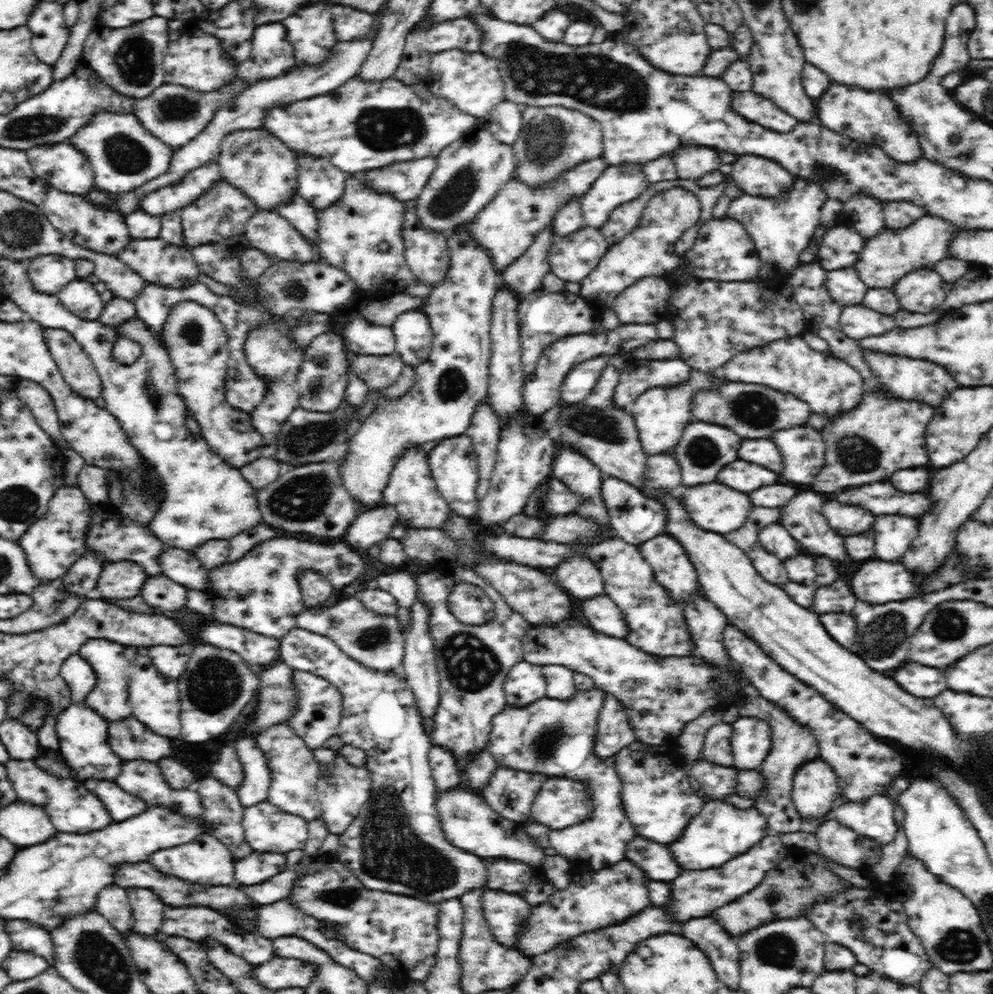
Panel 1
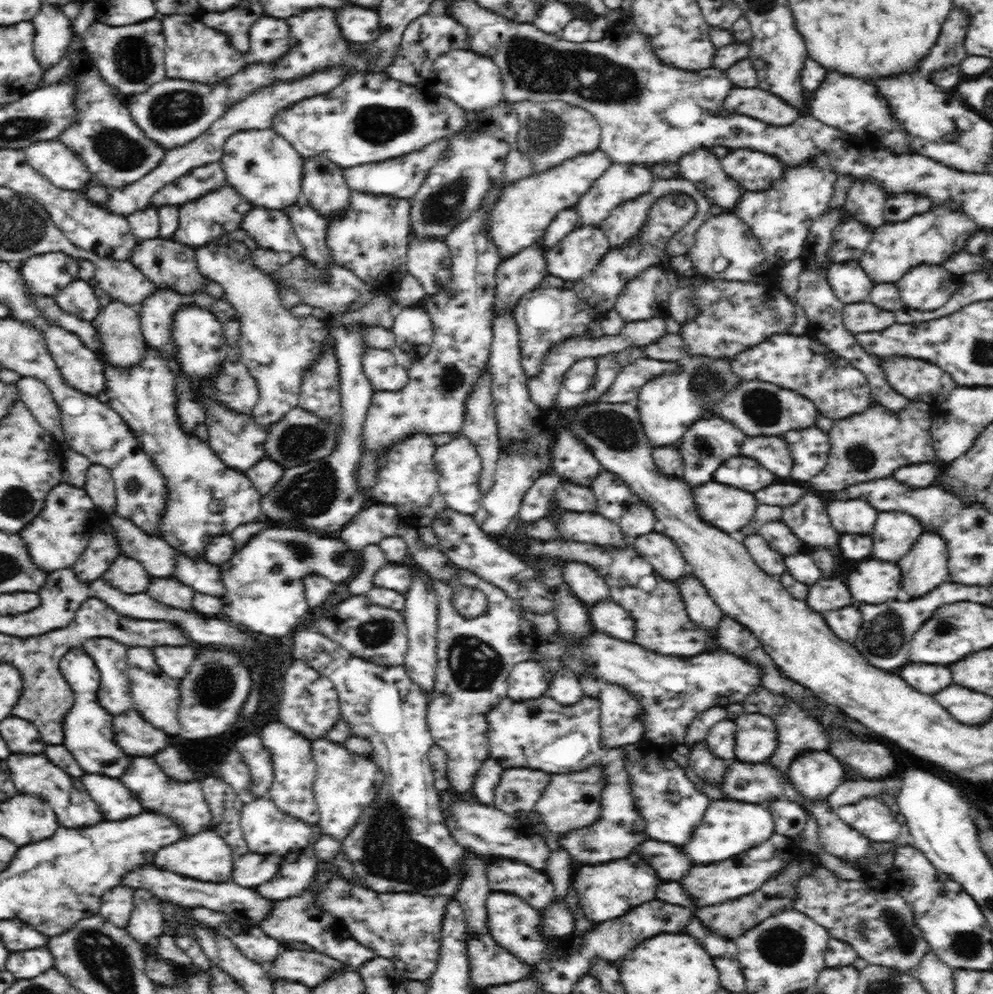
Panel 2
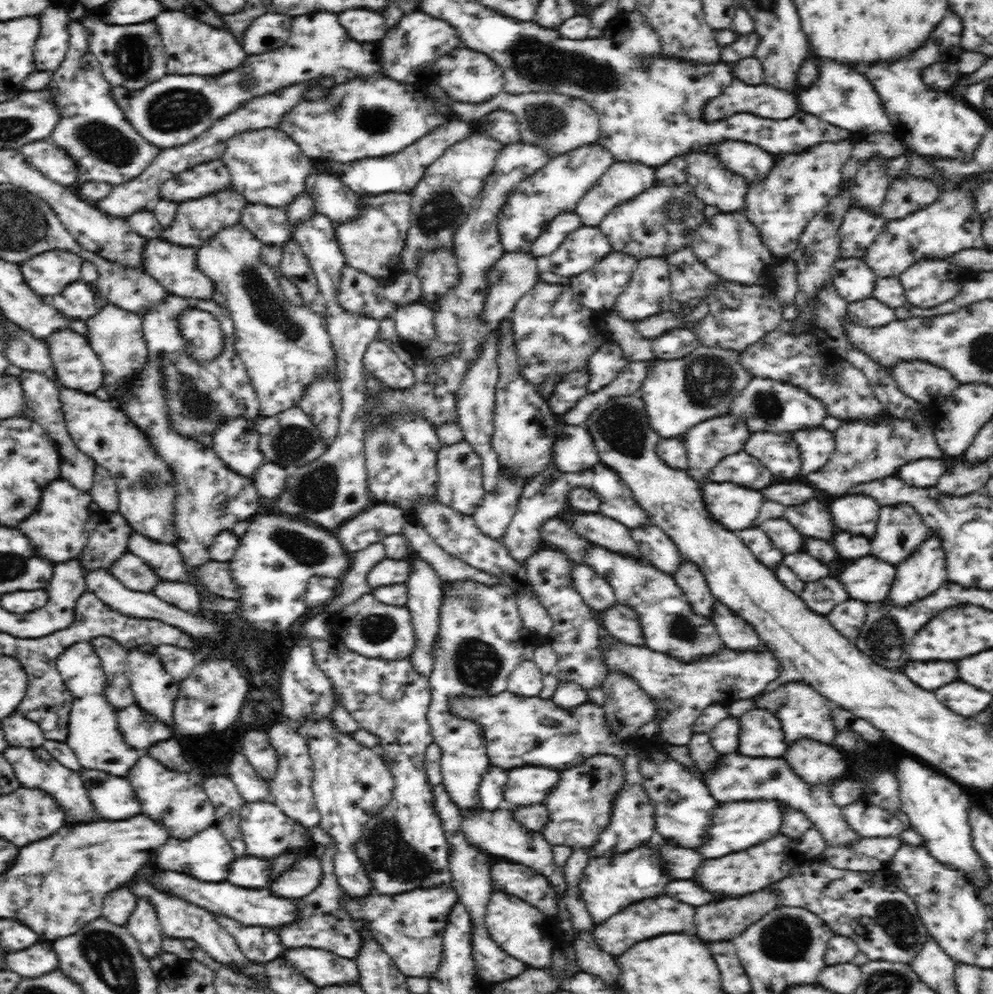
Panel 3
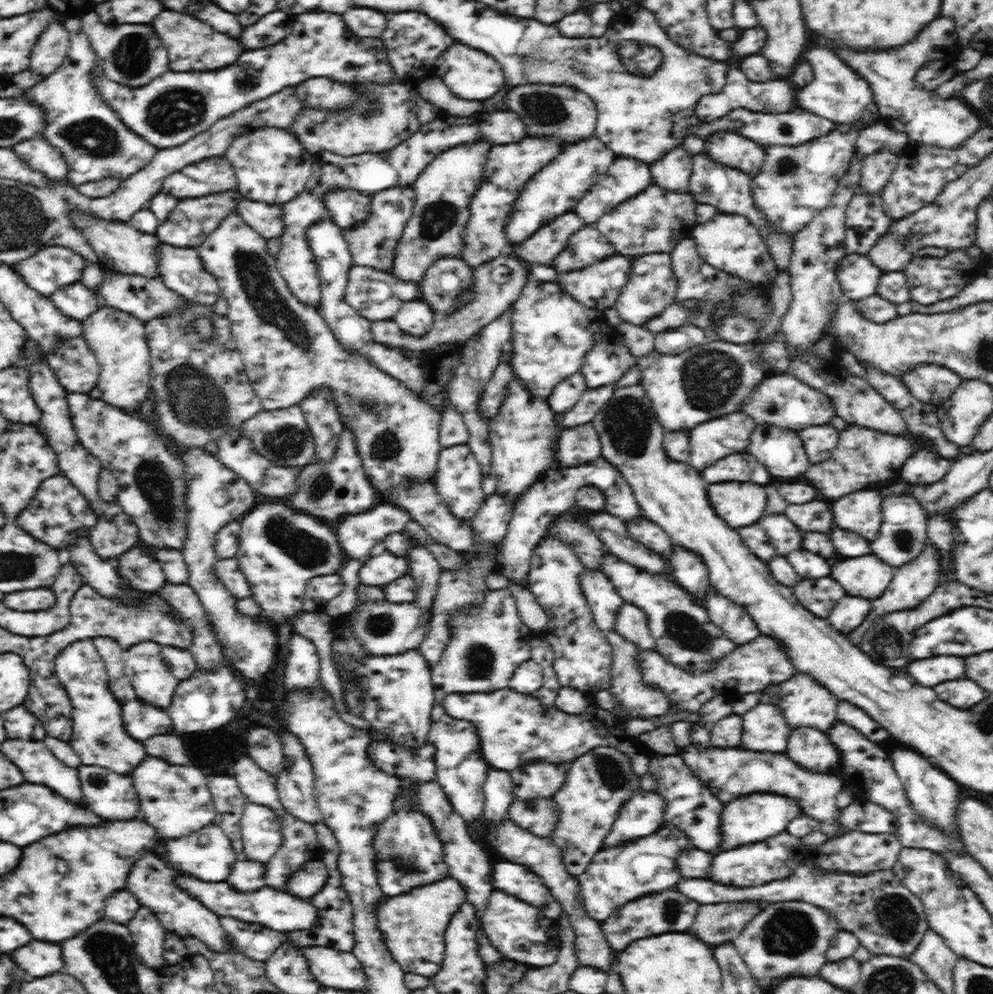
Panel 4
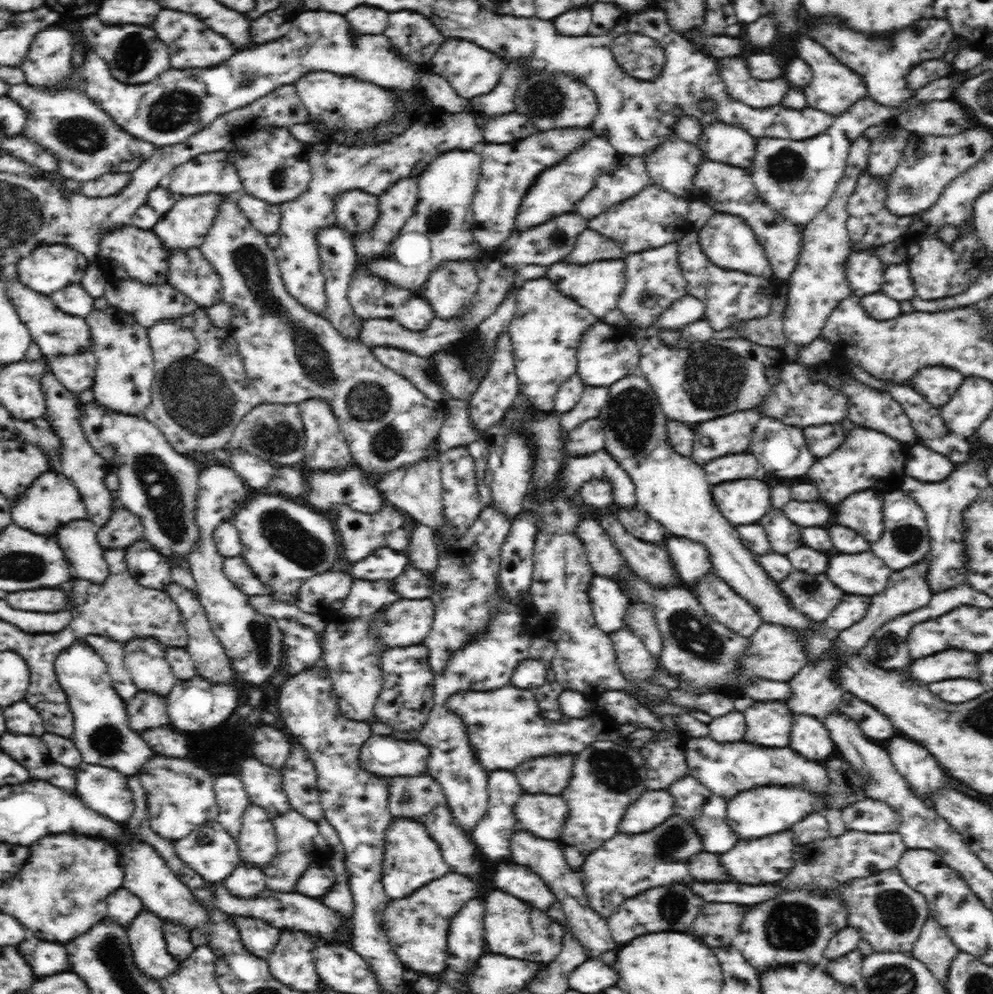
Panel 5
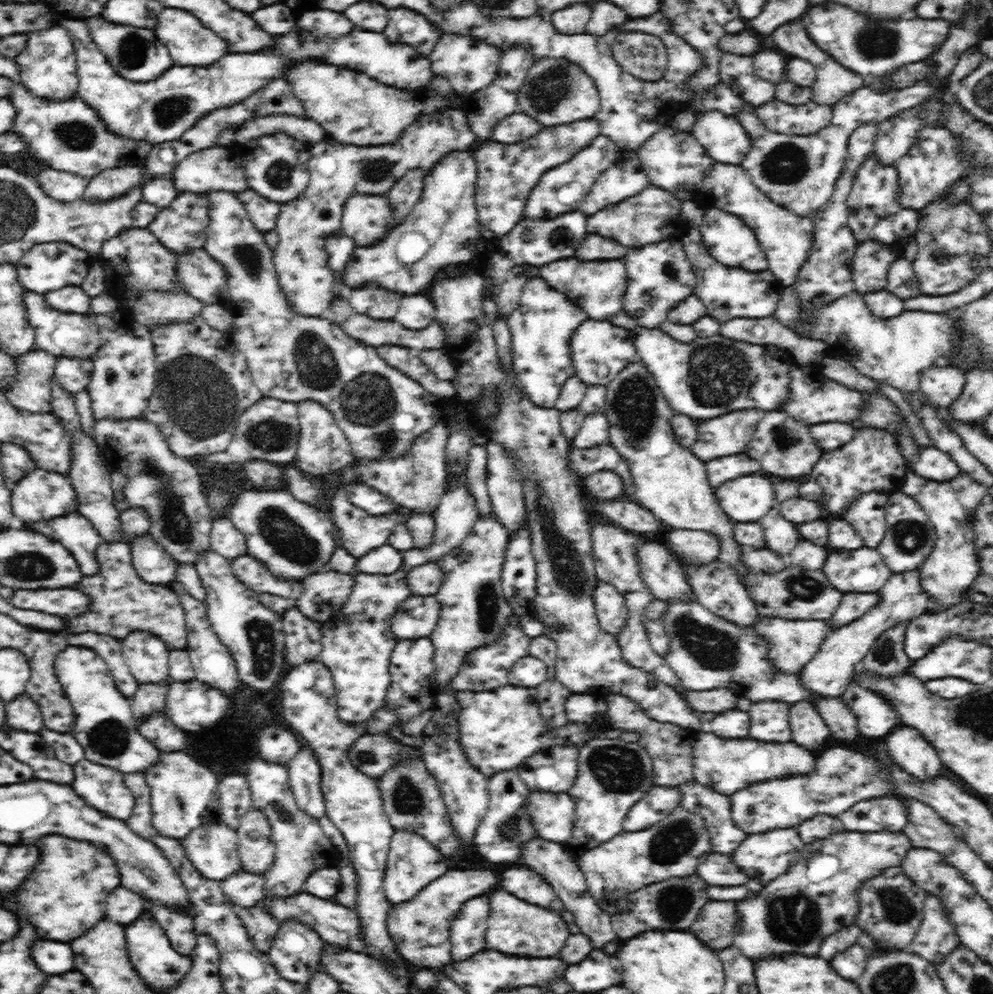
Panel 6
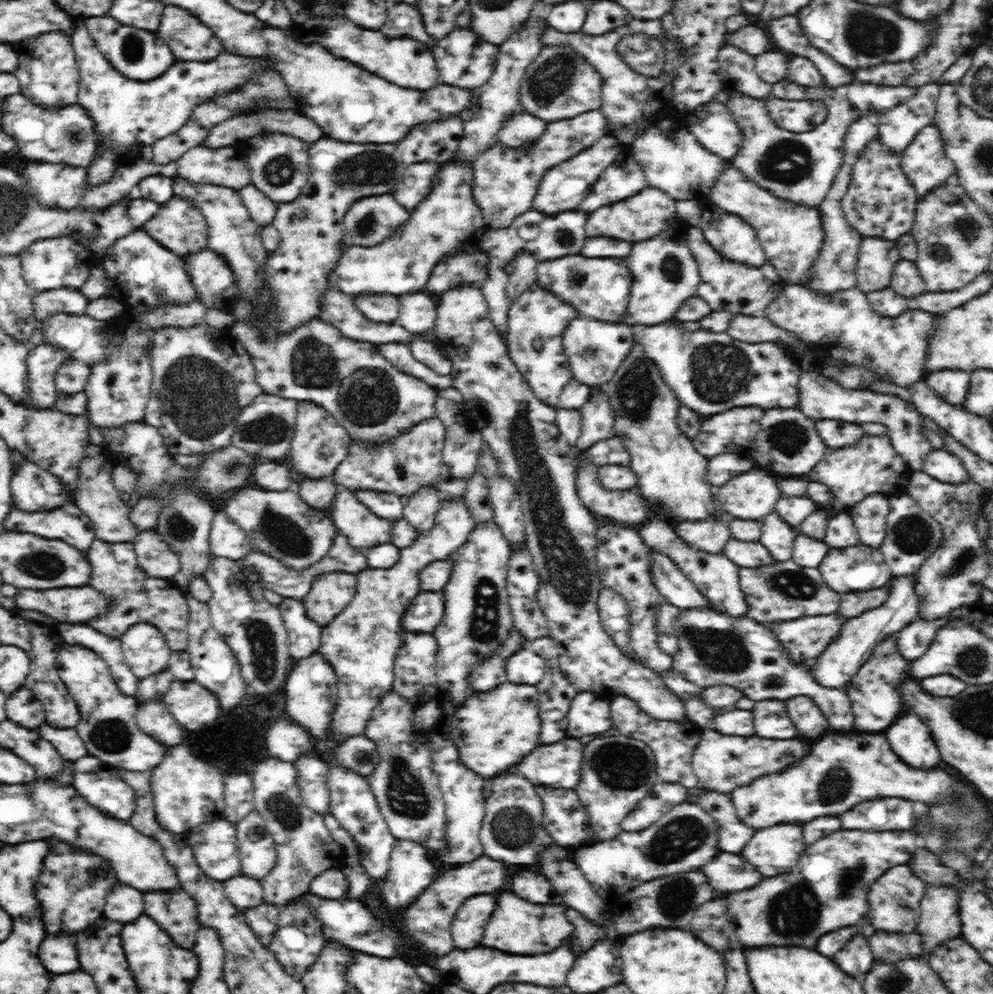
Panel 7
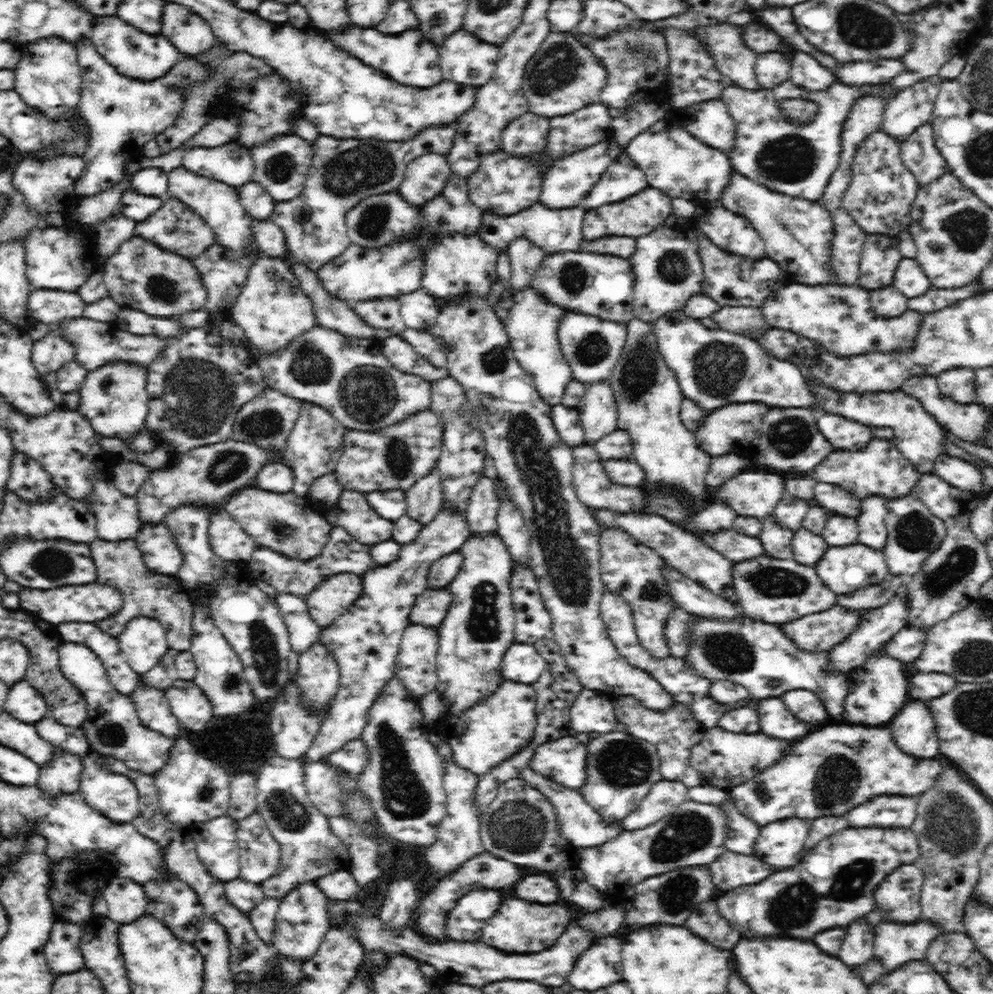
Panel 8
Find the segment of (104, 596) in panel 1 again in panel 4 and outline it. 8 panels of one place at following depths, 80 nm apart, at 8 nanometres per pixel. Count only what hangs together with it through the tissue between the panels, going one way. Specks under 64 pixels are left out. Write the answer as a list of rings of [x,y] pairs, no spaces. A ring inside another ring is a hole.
[[[133,547],[118,558],[118,573],[136,593],[157,594],[167,584],[160,564],[141,548]]]

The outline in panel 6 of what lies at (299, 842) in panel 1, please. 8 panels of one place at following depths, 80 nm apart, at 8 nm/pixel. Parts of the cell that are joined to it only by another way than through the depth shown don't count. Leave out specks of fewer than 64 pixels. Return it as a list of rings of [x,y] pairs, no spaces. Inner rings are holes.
[[[250,808],[240,819],[236,831],[241,868],[263,875],[275,857],[275,842],[271,839],[271,826],[266,815]]]

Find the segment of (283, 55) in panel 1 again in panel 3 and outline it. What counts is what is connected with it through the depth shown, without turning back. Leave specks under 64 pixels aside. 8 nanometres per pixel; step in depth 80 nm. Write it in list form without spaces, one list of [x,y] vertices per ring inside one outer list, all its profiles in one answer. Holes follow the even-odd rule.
[[[268,12],[252,21],[244,34],[243,50],[246,56],[266,54],[286,46],[291,36],[292,18]]]

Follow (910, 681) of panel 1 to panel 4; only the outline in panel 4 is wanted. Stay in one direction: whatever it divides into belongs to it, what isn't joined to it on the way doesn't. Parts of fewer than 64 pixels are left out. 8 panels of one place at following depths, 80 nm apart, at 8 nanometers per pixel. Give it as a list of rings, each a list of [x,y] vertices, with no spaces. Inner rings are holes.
[[[936,656],[908,664],[906,672],[922,686],[936,686],[940,682],[964,679],[967,673],[963,656]]]

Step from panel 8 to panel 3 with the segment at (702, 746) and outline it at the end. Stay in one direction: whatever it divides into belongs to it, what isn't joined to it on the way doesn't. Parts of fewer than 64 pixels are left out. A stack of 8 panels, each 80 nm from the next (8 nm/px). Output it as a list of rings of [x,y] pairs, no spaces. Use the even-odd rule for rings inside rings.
[[[738,752],[721,755],[717,765],[703,774],[711,796],[720,803],[740,802],[743,800],[768,799],[779,800],[787,806],[801,810],[809,817],[824,838],[826,846],[852,846],[852,842],[860,840],[860,834],[849,828],[849,824],[842,818],[841,807],[832,801],[830,787],[812,787],[804,783],[786,763],[783,757],[752,758]]]

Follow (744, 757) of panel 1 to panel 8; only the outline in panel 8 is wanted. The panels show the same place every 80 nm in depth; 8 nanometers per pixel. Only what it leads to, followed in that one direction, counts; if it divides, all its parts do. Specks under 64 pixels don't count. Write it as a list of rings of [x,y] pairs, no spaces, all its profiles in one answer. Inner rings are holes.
[[[780,697],[760,699],[756,710],[759,713],[760,733],[780,739],[792,741],[810,733],[810,727],[798,721],[786,708]]]

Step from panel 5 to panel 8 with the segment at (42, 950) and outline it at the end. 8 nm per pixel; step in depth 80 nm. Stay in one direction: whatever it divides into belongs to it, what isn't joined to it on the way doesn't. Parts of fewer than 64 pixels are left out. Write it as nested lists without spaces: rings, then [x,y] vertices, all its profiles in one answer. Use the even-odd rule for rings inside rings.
[[[56,920],[53,926],[48,946],[43,948],[50,970],[58,974],[82,970],[84,957],[78,946],[84,926],[78,926],[78,923],[70,924],[67,920]]]

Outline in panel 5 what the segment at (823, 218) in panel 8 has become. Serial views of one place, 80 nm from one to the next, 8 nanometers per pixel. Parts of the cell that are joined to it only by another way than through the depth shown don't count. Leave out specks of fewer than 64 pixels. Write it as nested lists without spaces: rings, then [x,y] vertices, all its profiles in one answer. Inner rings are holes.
[[[705,157],[699,163],[697,176],[693,182],[695,182],[695,199],[709,204],[715,211],[742,217],[752,227],[758,242],[765,248],[765,256],[773,266],[773,274],[781,282],[787,283],[800,254],[803,227],[792,225],[792,222],[782,218],[780,213],[776,213],[776,210],[760,201],[752,178],[746,174],[744,167],[734,168]]]

